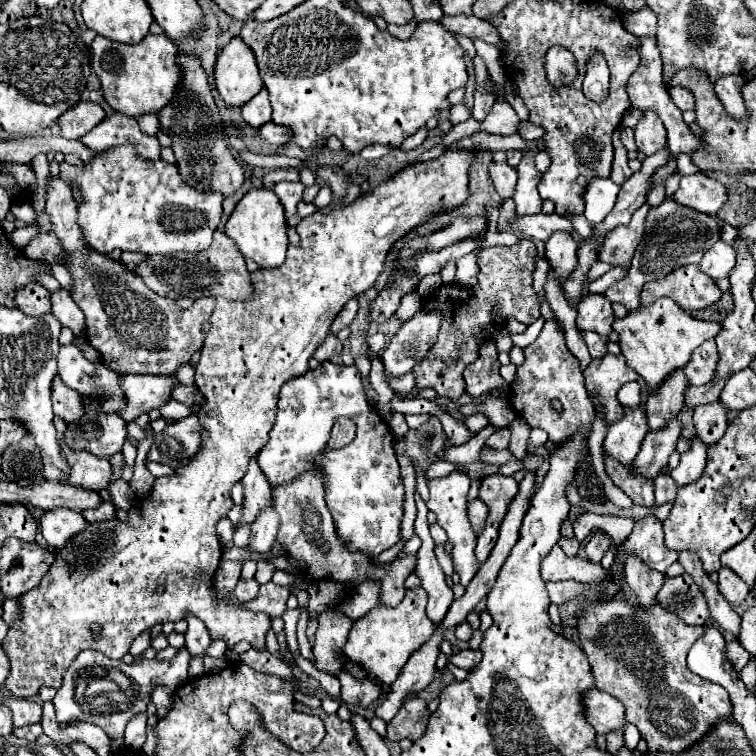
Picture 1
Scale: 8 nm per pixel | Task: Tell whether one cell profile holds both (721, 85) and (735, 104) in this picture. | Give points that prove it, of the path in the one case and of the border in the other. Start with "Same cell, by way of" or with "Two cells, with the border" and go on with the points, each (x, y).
Same cell, by way of (728, 98)

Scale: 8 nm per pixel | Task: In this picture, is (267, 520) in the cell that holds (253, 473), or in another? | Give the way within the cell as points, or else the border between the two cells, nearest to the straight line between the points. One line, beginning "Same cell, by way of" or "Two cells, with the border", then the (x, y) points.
Two cells, with the border (251, 523), (253, 523), (256, 516), (267, 507), (272, 499)

